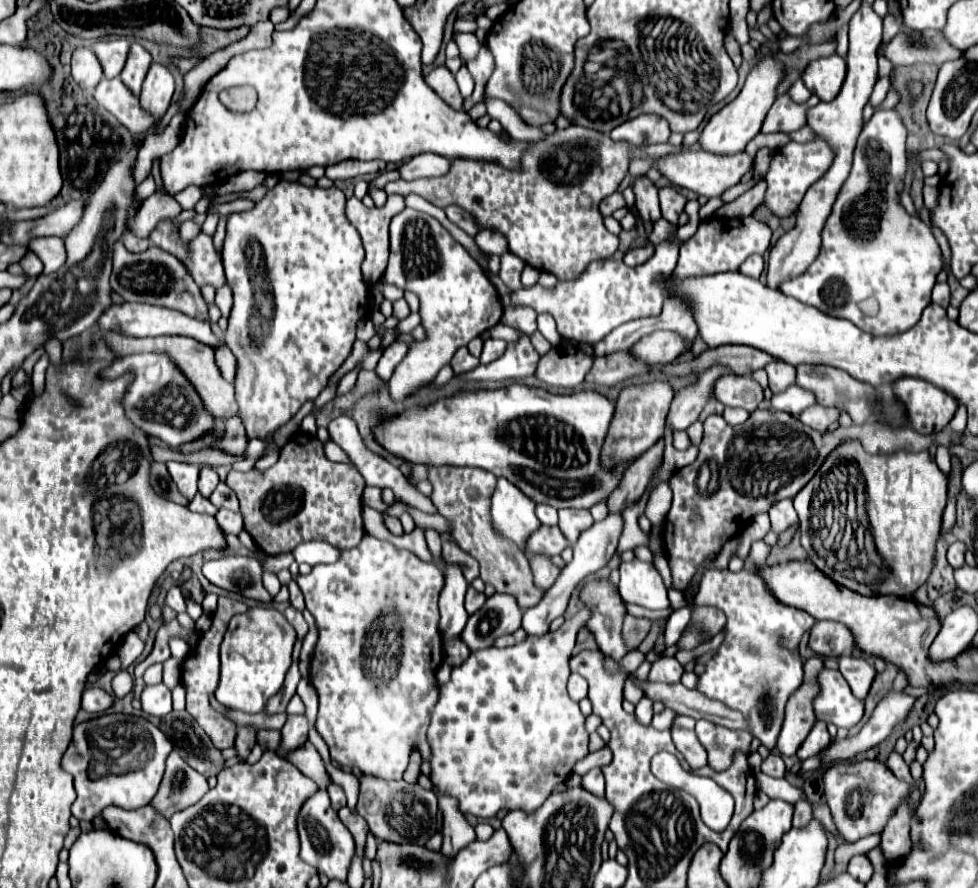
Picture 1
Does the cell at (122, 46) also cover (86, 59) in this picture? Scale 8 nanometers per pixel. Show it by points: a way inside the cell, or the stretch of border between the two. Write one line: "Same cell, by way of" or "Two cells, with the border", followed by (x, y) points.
Two cells, with the border (90, 44), (93, 48), (93, 51), (95, 52), (95, 55), (97, 55), (99, 61), (101, 62), (101, 65), (103, 66), (104, 78)

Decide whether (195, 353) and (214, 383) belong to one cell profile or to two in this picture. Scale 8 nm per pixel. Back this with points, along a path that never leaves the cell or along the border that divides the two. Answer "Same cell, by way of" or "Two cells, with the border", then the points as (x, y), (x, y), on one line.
Same cell, by way of (203, 371)

